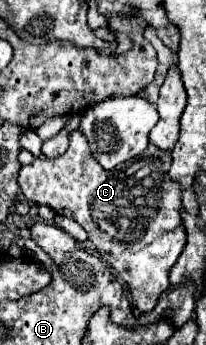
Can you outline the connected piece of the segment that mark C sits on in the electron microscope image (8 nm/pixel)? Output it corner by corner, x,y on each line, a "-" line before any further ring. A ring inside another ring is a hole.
74,130
64,156
52,160
52,164
42,162
40,178
30,178
30,166
22,166
18,184
28,200
74,218
88,232
92,244
110,264
114,274
128,286
134,306
140,312
150,312
156,306
158,296
170,286
170,268
186,244
186,232
180,220
180,186
168,176
170,164
170,150
150,144
144,154
128,164
104,170
90,154
82,132

